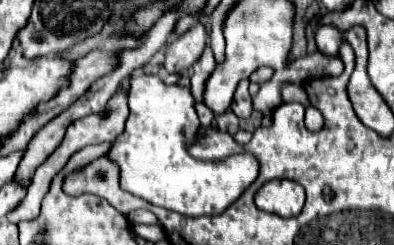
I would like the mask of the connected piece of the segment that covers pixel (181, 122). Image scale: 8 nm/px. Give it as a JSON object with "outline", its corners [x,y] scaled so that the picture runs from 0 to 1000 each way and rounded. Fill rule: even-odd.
{"outline":[[[363,298],[338,314],[327,363],[332,461],[317,494],[317,535],[292,559],[266,641],[302,673],[312,780],[475,886],[556,878],[652,731],[657,665],[637,624],[586,633],[546,665],[500,657],[480,633],[475,600],[510,518],[492,420],[480,355],[424,347],[404,306]]]}

